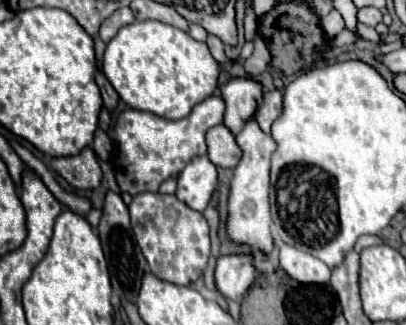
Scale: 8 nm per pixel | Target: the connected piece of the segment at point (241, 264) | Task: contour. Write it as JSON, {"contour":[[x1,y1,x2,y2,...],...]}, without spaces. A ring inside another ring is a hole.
{"contour":[[221,256,215,264,215,288,225,300,241,300,255,280,249,256]]}

